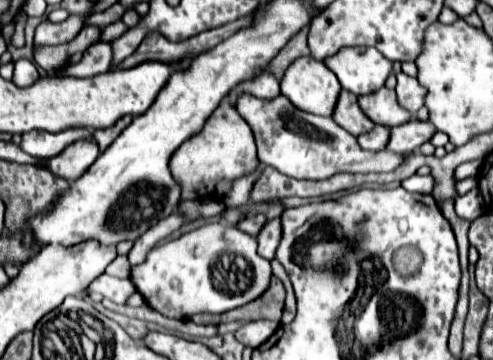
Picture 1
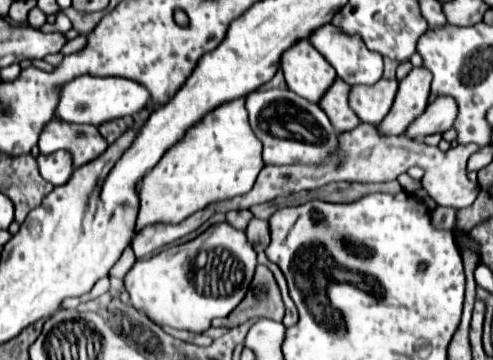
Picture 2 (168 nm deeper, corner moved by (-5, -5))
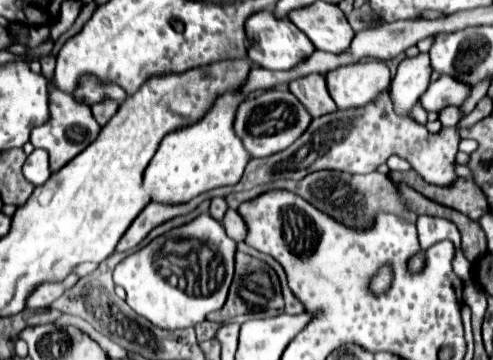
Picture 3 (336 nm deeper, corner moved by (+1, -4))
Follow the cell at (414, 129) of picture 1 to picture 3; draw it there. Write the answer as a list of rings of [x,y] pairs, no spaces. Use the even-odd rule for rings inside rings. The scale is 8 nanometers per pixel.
[[[440,76],[436,82],[430,82],[428,90],[420,98],[420,104],[426,112],[440,112],[448,106],[462,106],[462,102],[468,98],[468,92],[470,88],[462,82]]]

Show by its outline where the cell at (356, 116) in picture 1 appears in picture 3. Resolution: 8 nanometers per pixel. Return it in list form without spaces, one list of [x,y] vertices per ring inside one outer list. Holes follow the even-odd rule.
[[[308,74],[304,78],[292,80],[290,82],[290,92],[306,106],[314,118],[332,114],[338,110],[338,106],[332,102],[326,86],[326,76],[324,74]]]

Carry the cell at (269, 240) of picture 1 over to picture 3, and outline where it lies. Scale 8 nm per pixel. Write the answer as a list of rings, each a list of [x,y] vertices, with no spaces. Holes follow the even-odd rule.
[[[228,210],[224,216],[224,228],[226,234],[234,240],[234,242],[244,242],[248,236],[248,226],[244,222],[244,218],[240,218],[240,214],[236,210]]]

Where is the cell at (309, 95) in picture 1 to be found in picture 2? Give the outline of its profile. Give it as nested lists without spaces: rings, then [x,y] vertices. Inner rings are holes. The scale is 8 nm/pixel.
[[[298,39],[294,47],[284,51],[280,67],[288,89],[312,103],[318,103],[336,79],[336,71],[326,63],[326,59],[322,59],[320,51],[316,51],[308,39]]]

